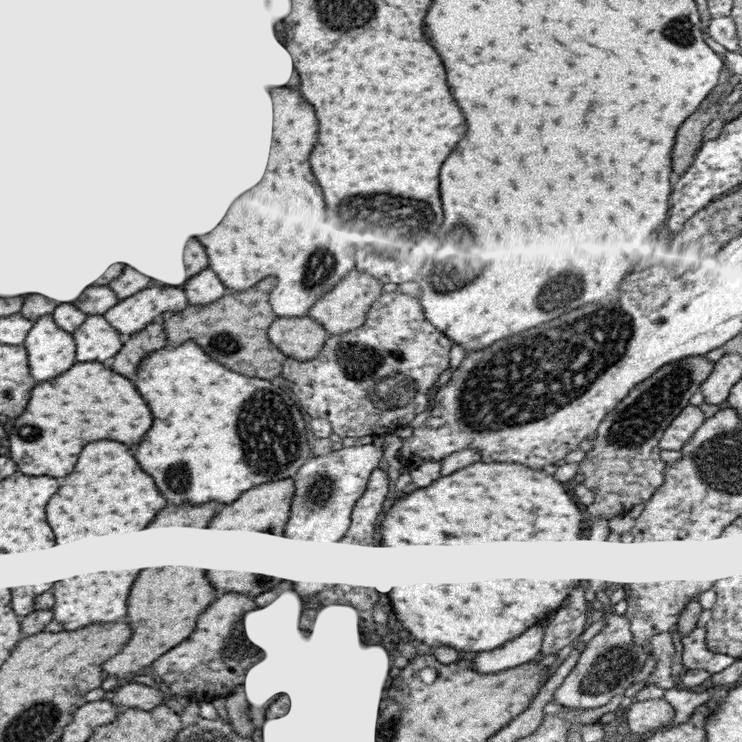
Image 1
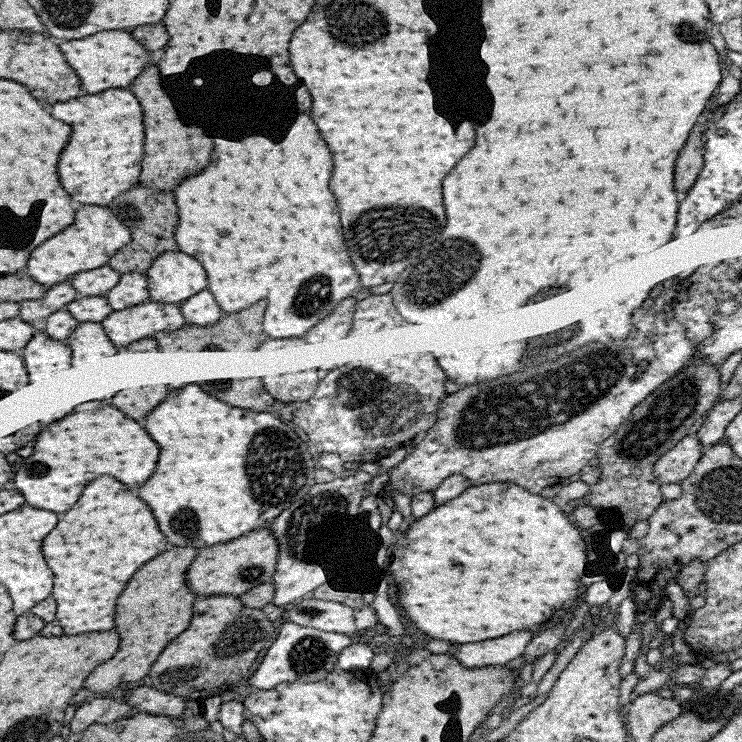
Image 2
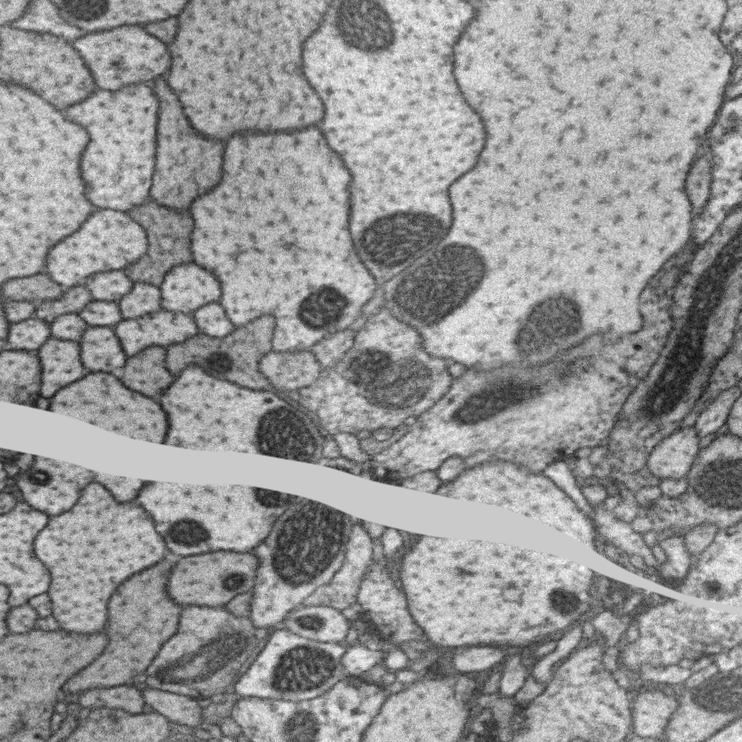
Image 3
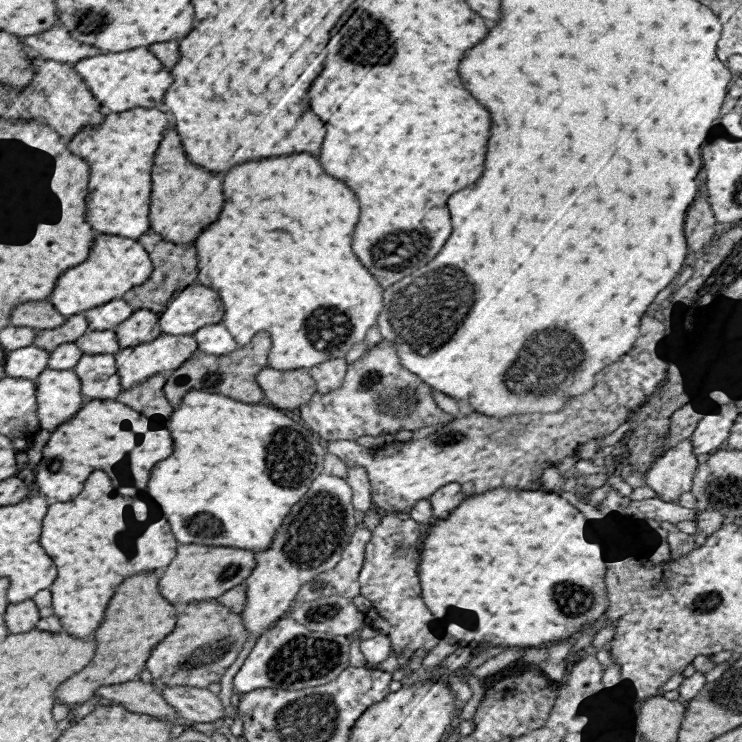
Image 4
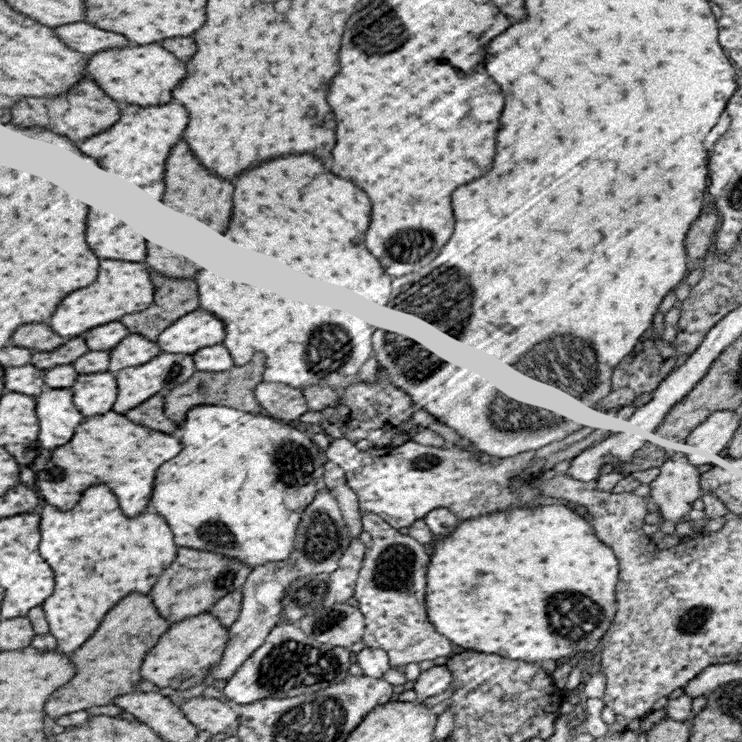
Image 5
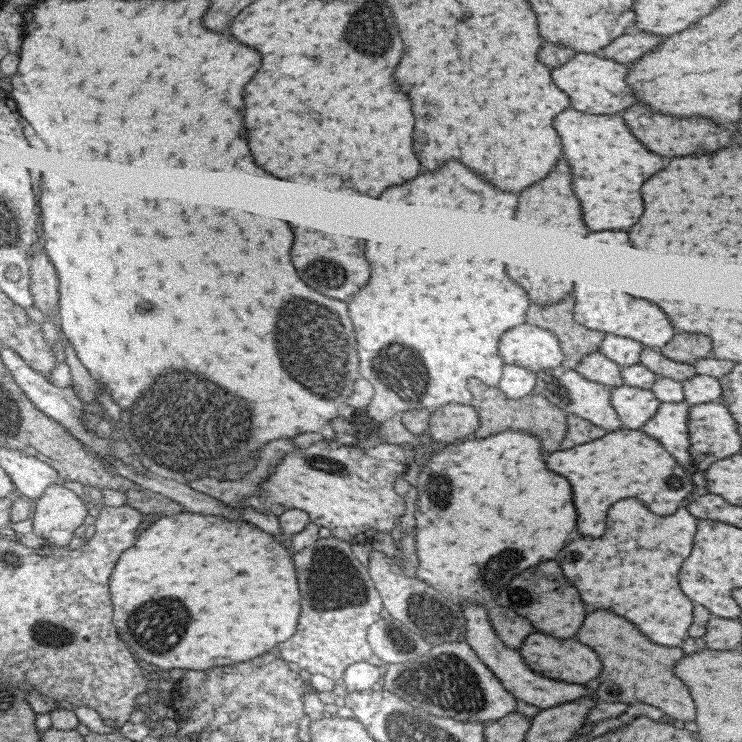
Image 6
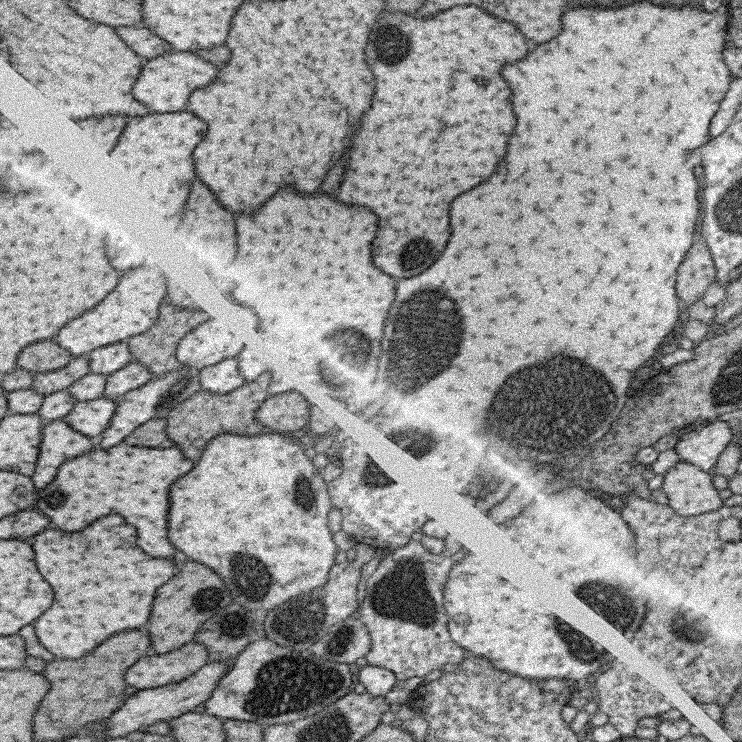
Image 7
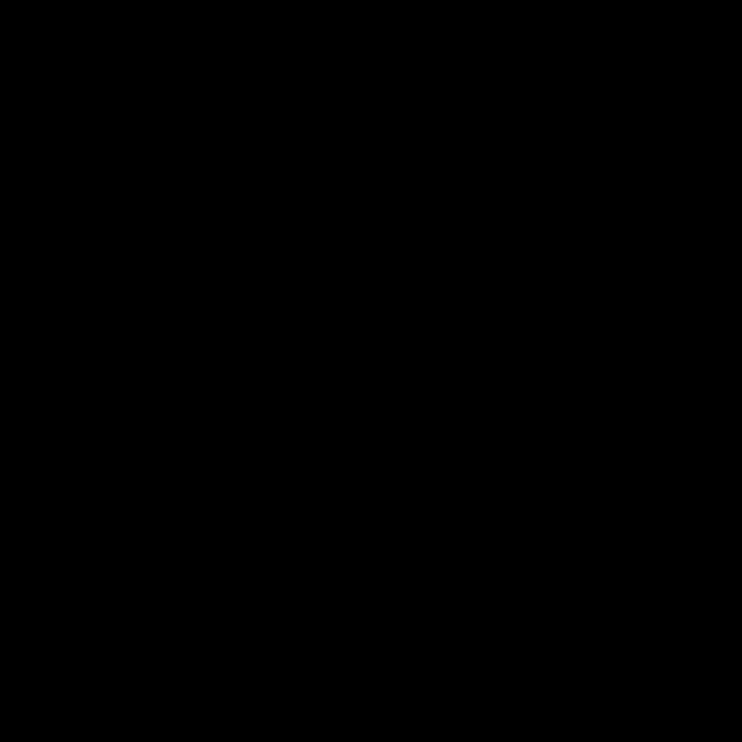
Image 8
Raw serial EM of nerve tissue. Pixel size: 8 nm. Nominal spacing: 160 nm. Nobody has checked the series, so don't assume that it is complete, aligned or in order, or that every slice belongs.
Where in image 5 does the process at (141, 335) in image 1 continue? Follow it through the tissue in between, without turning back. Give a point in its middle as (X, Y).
(149, 415)

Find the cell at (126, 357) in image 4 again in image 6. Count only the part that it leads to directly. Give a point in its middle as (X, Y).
(565, 387)

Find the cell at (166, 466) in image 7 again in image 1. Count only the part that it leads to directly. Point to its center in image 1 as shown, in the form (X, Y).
(87, 403)

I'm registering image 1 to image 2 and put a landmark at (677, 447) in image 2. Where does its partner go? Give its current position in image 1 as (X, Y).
(681, 420)

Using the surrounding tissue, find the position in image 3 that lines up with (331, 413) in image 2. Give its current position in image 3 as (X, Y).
(332, 391)

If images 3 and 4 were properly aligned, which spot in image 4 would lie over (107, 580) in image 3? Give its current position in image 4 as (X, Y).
(110, 571)

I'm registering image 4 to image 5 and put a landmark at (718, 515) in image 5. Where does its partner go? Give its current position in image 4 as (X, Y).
(719, 513)

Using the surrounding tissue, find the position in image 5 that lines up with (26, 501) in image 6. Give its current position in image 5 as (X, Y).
(709, 479)

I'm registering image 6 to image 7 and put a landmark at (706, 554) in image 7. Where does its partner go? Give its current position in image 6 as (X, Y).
(34, 581)

